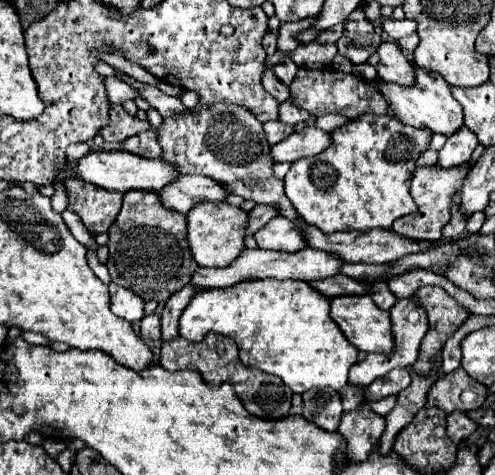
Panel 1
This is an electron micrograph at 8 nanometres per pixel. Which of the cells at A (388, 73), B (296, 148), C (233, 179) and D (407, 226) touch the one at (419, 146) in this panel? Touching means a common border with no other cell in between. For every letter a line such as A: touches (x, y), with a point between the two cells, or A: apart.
A: apart
B: touches (316, 153)
C: touches (288, 199)
D: touches (411, 197)

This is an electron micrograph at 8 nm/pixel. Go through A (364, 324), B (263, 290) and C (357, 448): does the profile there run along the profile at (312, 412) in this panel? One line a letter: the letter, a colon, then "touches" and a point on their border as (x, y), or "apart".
A: apart
B: touches (321, 387)
C: touches (340, 420)

